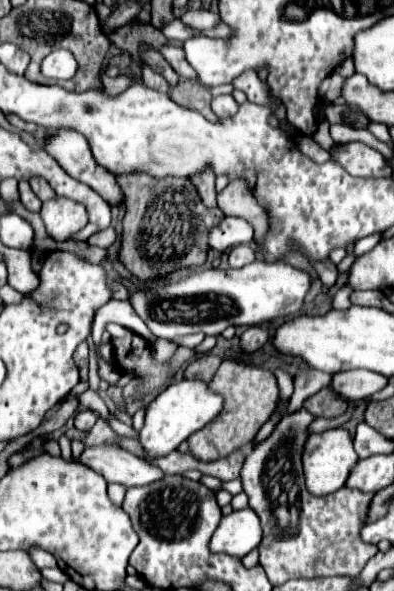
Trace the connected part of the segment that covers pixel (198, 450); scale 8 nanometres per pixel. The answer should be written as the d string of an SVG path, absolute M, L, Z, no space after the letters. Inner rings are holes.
M225 359L215 373L211 387L225 397L225 409L219 419L213 419L207 427L199 429L189 439L191 453L201 461L215 461L219 457L227 457L239 447L247 445L259 431L259 427L273 415L275 405L279 401L277 379L271 371L261 367L251 367L233 359Z

